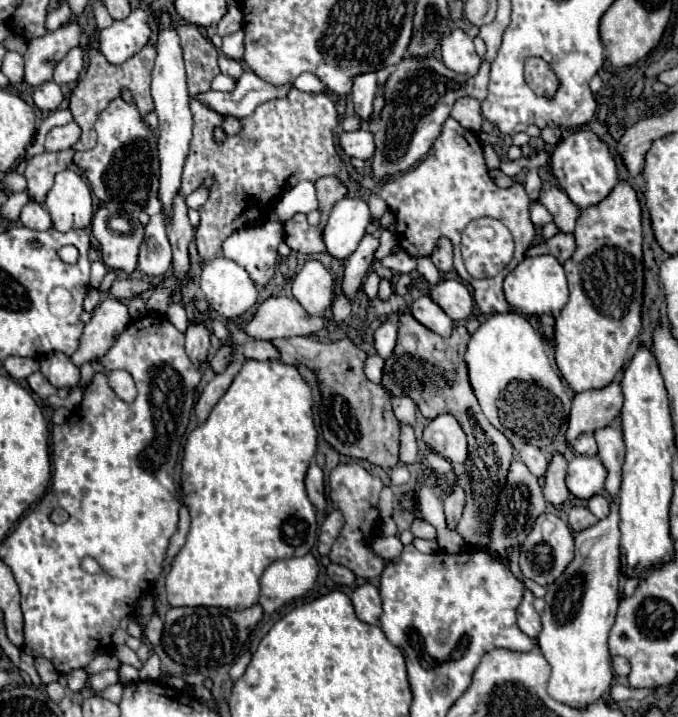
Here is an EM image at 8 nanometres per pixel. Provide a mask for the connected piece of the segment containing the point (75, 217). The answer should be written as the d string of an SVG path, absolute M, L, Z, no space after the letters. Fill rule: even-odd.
M72 169L60 171L46 195L46 209L56 231L88 227L92 221L92 191L88 183Z

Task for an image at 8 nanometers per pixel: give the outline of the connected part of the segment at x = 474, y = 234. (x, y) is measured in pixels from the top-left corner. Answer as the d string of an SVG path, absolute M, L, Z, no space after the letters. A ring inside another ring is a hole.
M496 219L470 221L462 233L462 257L474 279L498 275L514 253L510 231Z

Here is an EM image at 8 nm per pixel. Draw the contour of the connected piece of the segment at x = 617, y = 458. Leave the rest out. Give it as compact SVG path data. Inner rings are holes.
M606 427L594 433L598 441L598 459L608 471L606 477L606 493L616 499L620 491L620 477L622 477L622 463L624 463L624 441L622 441L622 431L614 427Z

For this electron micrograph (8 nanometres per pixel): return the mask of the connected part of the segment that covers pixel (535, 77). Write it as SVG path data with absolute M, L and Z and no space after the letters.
M526 59L526 67L524 67L524 75L526 75L526 83L532 87L532 91L536 91L538 95L554 95L558 83L556 83L556 75L552 75L552 71L548 69L548 65L544 63L544 59Z

